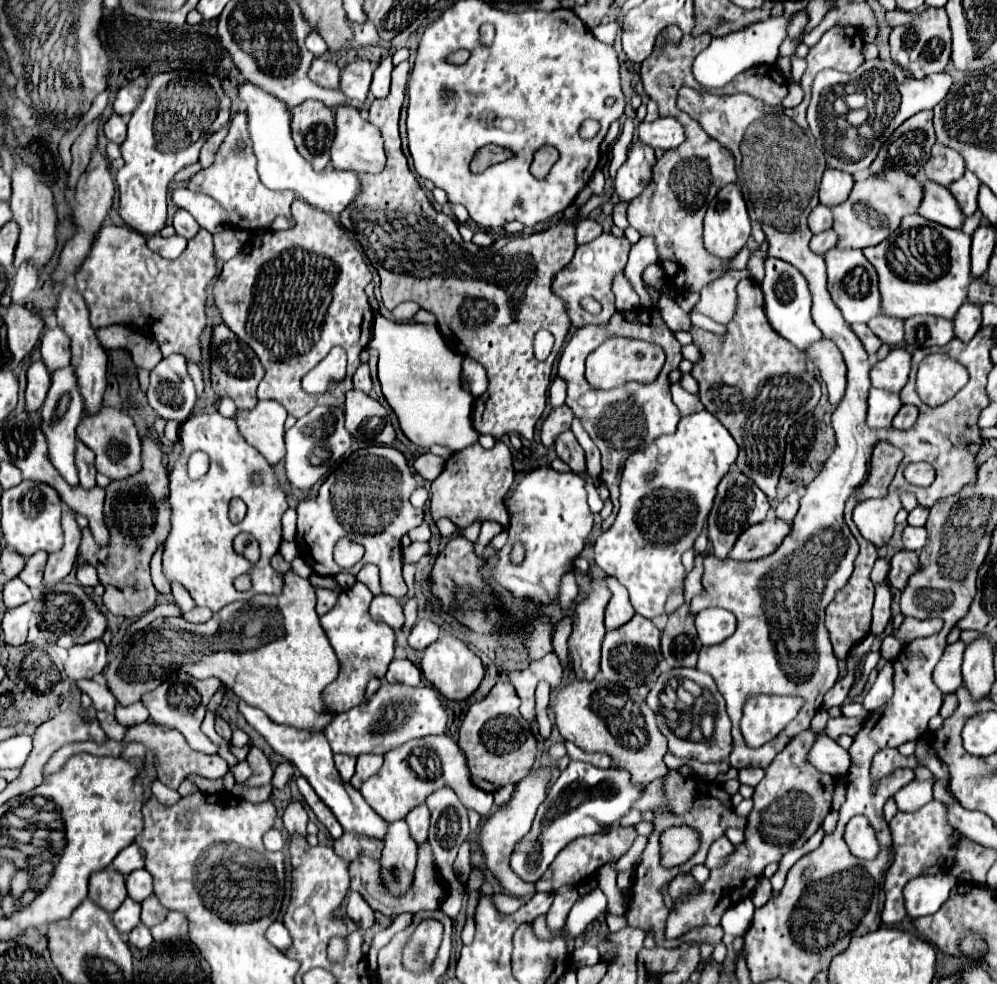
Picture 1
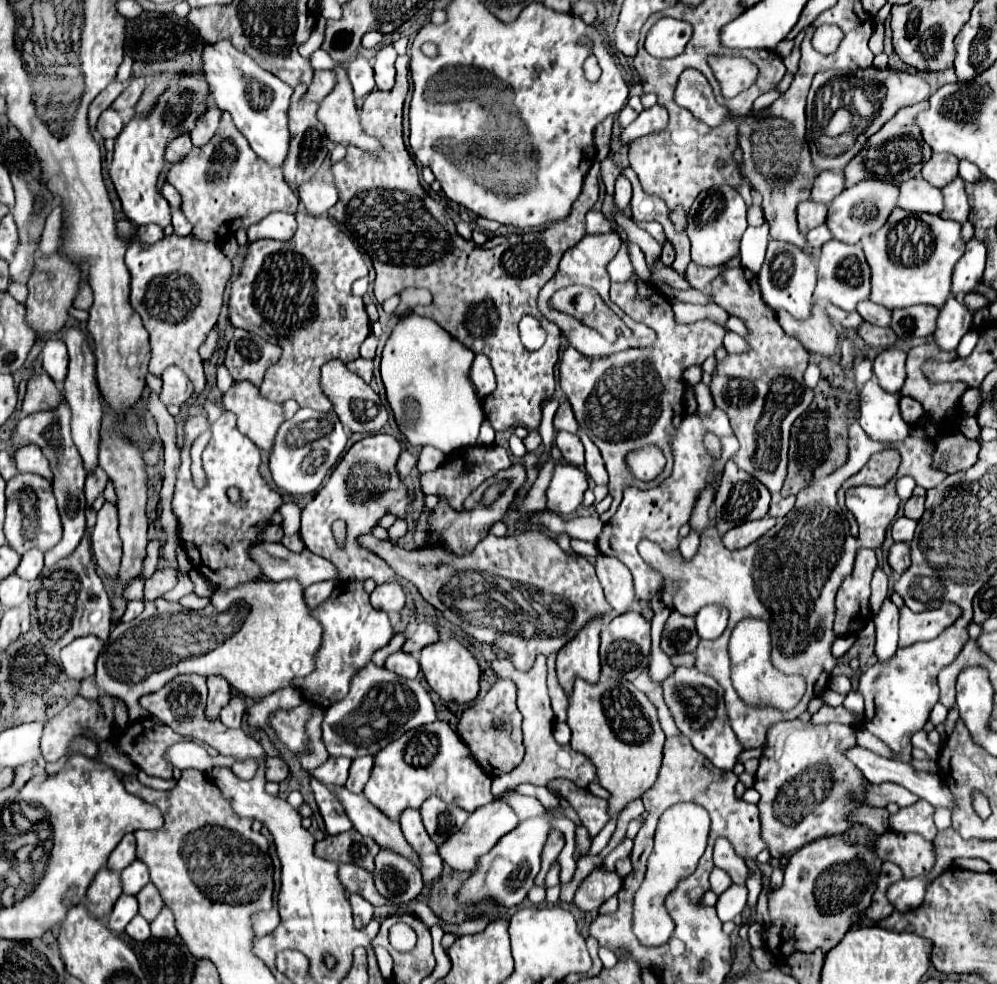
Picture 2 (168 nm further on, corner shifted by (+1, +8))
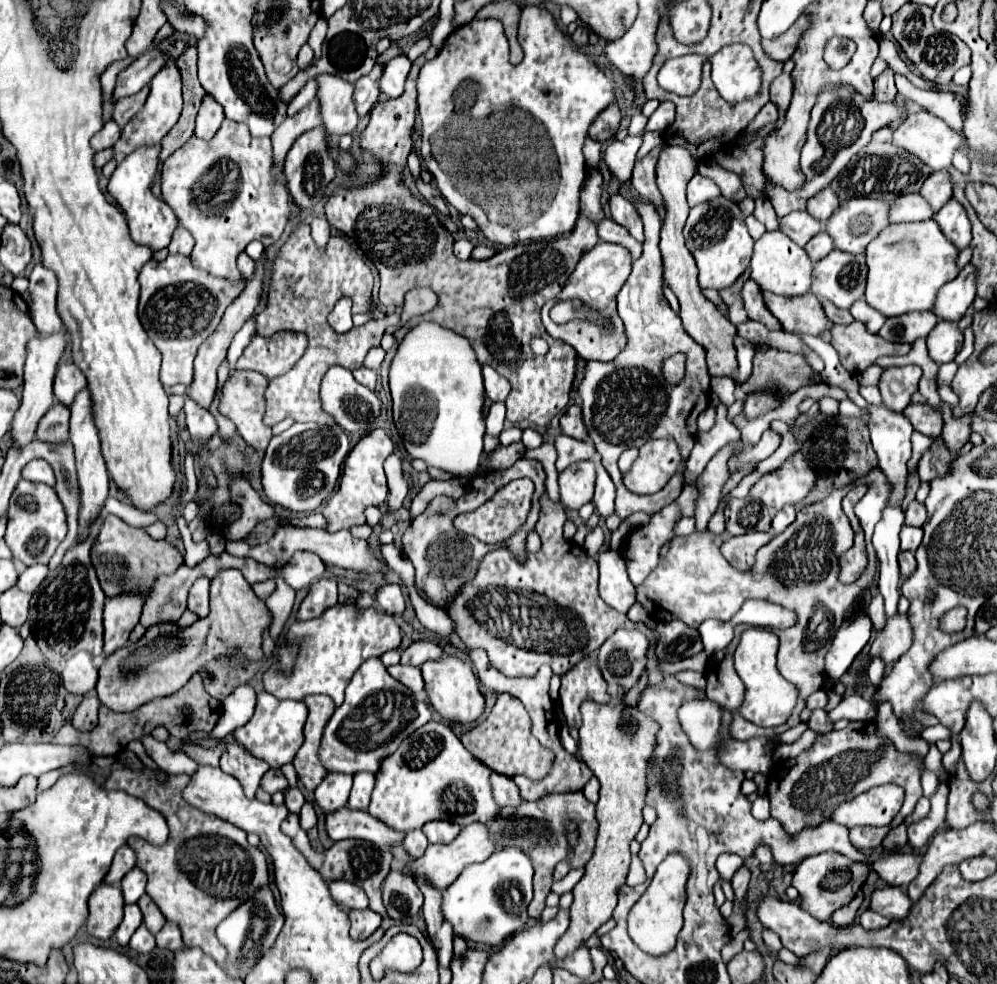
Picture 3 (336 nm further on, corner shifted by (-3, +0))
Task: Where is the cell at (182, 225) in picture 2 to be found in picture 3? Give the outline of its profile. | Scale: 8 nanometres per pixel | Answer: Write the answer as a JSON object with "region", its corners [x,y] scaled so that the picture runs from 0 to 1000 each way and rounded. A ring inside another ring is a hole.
{"region":[[[179,230],[179,232],[175,234],[173,246],[171,246],[171,250],[169,250],[171,258],[185,258],[185,260],[191,260],[193,250],[195,250],[195,242],[191,240],[191,236],[187,236],[187,232]]]}

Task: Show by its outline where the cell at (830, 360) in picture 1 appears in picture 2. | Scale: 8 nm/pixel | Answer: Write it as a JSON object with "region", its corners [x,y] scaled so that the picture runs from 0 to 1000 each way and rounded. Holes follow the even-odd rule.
{"region":[[[816,309],[812,325],[796,325],[790,317],[778,317],[778,321],[784,335],[800,343],[808,352],[808,356],[828,362],[841,358],[841,335],[820,309]]]}

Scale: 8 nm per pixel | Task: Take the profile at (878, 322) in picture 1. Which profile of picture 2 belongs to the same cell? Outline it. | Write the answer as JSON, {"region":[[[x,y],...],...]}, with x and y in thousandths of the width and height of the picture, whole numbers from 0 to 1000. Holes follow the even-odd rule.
{"region":[[[865,305],[861,307],[861,313],[859,317],[873,329],[877,331],[893,331],[893,323],[895,323],[895,317],[887,311],[881,311],[877,309],[875,305]]]}

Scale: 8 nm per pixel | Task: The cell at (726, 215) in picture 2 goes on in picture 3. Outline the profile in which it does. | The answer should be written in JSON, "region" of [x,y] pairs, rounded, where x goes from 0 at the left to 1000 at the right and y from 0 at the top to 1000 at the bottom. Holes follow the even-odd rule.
{"region":[[[720,199],[716,203],[704,205],[692,213],[692,220],[686,230],[688,252],[694,256],[700,270],[700,287],[704,293],[724,295],[734,291],[738,283],[750,272],[756,244],[748,232],[748,220],[738,205]]]}

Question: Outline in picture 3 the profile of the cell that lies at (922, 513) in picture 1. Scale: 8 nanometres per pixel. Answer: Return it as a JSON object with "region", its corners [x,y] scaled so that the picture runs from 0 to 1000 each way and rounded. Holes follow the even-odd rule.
{"region":[[[913,510],[913,514],[909,516],[909,528],[911,535],[925,535],[929,530],[929,516],[923,510]]]}

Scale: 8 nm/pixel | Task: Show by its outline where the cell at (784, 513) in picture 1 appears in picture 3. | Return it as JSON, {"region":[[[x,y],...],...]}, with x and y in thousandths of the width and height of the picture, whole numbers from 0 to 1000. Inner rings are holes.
{"region":[[[786,514],[778,524],[776,524],[776,528],[774,528],[774,537],[776,537],[776,541],[778,543],[782,543],[782,541],[786,541],[794,530],[796,530],[796,526],[798,526],[798,518],[796,518],[796,514]]]}

